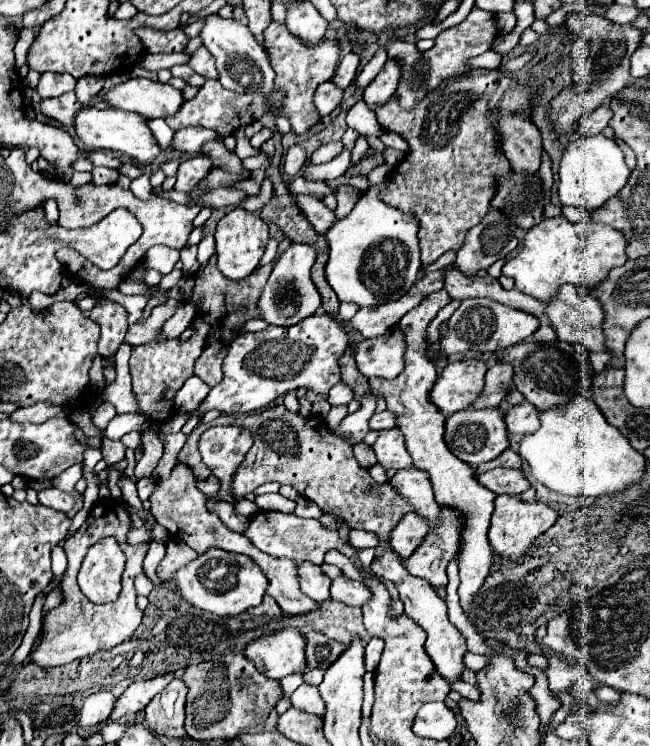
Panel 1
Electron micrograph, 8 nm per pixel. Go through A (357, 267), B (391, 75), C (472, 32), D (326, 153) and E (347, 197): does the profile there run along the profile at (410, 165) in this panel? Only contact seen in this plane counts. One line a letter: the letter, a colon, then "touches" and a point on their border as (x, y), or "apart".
A: touches (407, 213)
B: touches (385, 104)
C: touches (429, 91)
D: apart
E: apart

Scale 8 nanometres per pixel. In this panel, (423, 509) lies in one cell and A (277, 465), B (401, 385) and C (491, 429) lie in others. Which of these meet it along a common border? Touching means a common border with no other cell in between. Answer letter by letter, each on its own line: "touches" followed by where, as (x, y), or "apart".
A: touches (401, 495)
B: touches (430, 484)
C: apart

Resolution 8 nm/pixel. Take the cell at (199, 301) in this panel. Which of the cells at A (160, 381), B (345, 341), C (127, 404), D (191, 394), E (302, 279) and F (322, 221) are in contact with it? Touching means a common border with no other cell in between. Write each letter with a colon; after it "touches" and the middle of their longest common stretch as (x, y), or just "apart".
A: touches (203, 341)
B: touches (224, 359)
C: apart
D: touches (202, 380)
E: touches (264, 287)
F: apart

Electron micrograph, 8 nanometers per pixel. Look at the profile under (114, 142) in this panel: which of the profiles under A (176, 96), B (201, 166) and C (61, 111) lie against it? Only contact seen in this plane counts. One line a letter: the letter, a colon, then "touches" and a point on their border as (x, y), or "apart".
A: touches (131, 111)
B: apart
C: touches (77, 114)

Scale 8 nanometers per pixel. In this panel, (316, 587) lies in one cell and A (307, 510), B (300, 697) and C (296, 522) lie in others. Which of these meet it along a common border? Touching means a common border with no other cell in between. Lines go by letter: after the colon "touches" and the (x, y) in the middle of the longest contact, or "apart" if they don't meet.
A: apart
B: apart
C: touches (308, 561)

